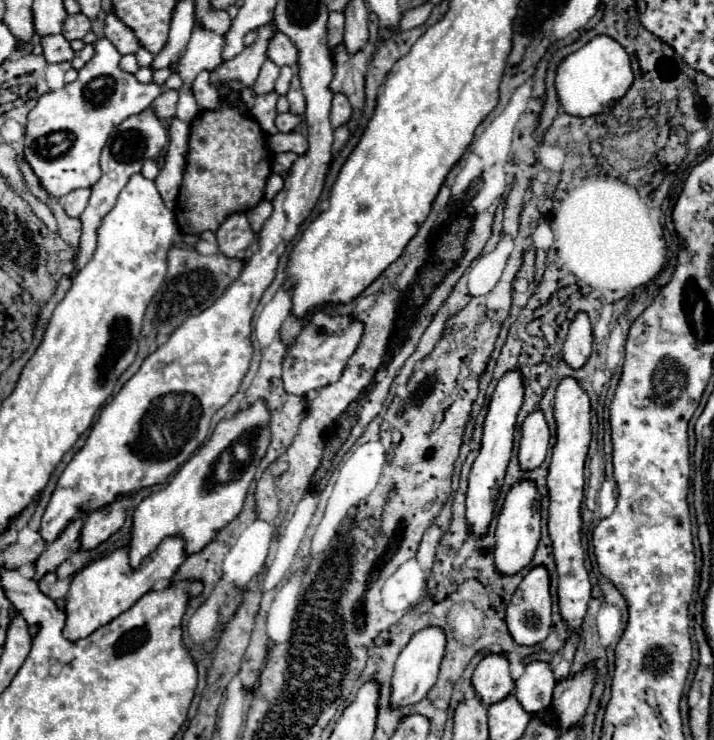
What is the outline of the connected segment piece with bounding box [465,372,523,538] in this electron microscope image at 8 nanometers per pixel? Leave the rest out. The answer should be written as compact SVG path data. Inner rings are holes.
M509 372L507 376L503 376L503 380L499 380L495 394L491 398L489 404L489 412L483 424L483 440L481 440L481 450L479 456L475 458L471 472L469 472L469 486L467 486L467 514L465 514L465 522L469 528L469 534L473 538L481 538L487 534L487 528L493 520L493 510L495 510L495 502L499 496L499 490L503 486L503 478L505 478L505 470L511 458L511 450L513 450L513 428L515 428L515 420L517 420L517 412L521 408L523 402L523 384L521 384L521 374L519 372Z

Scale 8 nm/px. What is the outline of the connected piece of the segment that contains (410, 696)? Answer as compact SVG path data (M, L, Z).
M425 628L417 632L411 642L405 646L405 650L399 654L397 664L395 664L395 674L391 680L391 708L403 708L415 702L421 702L427 692L435 686L437 674L439 674L439 664L445 652L445 632L441 628Z

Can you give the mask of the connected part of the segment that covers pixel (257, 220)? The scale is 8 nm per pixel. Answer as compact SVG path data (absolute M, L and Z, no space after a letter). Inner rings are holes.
M261 200L255 208L251 208L251 210L247 210L245 212L245 216L247 216L247 220L249 220L249 224L251 224L251 228L253 228L253 232L261 232L261 228L263 228L263 224L267 222L267 218L271 216L271 210L273 210L273 206L271 206L271 202L269 200Z

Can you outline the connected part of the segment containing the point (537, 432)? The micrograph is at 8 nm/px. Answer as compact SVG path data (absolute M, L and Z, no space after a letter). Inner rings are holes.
M541 410L531 412L521 428L521 442L519 442L519 466L525 472L531 472L541 466L547 456L549 446L549 428L543 418Z

